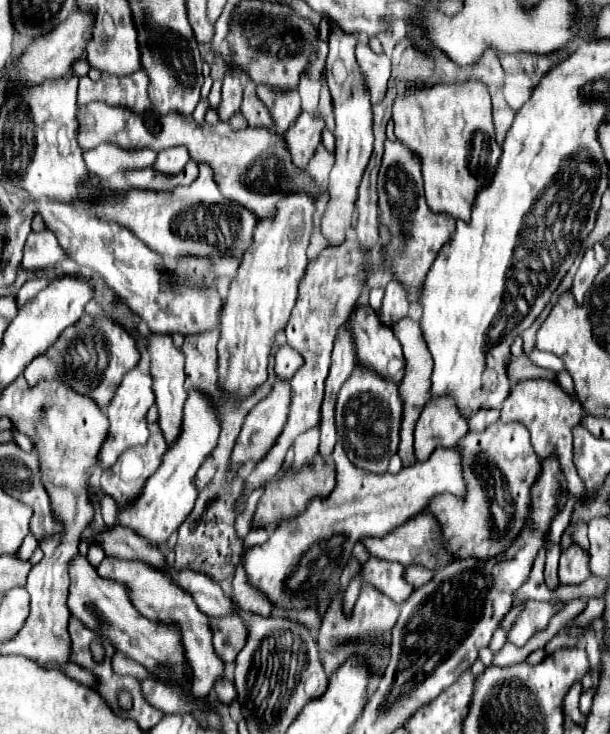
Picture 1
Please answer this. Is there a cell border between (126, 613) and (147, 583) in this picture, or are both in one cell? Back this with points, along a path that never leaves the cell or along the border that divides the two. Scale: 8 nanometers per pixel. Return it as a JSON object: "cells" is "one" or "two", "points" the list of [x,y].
{"cells":"two","points":[[103,578],[124,582],[130,588],[131,602],[134,603],[142,615],[145,615],[148,619],[155,620],[155,622],[168,623]]}

